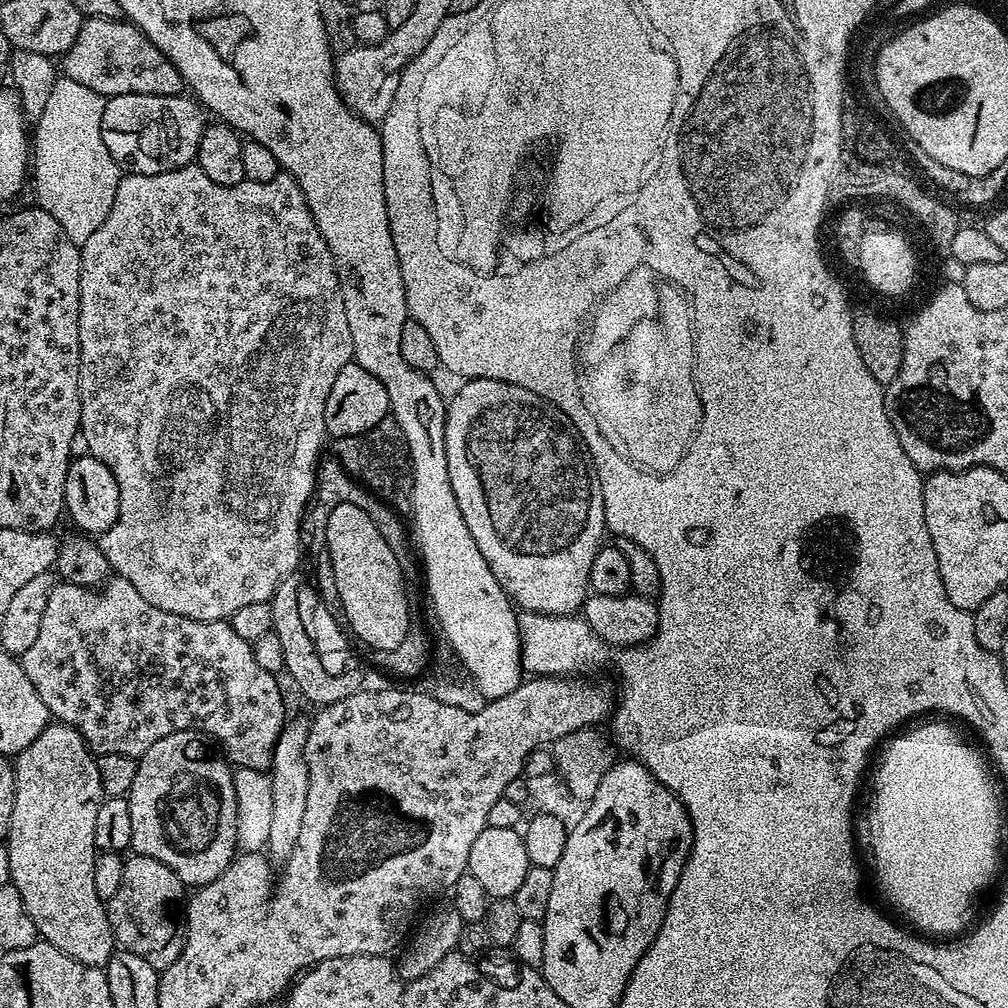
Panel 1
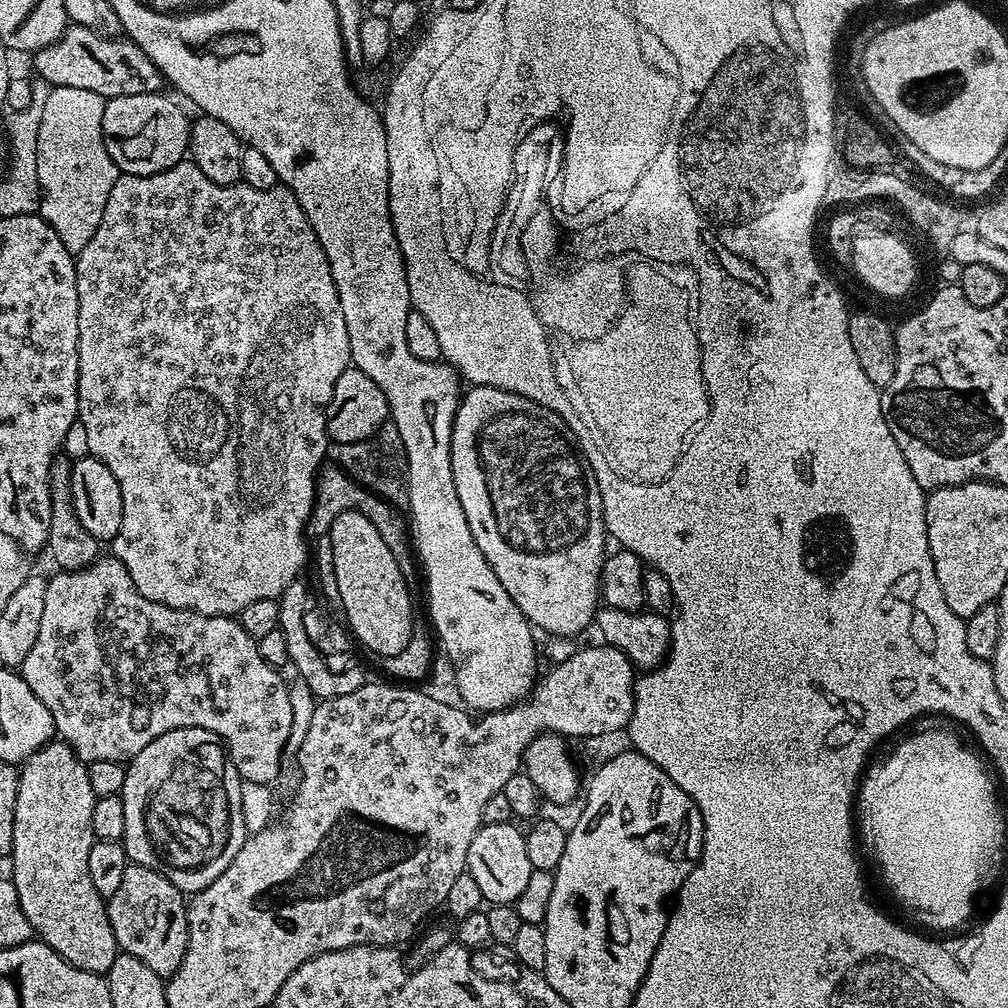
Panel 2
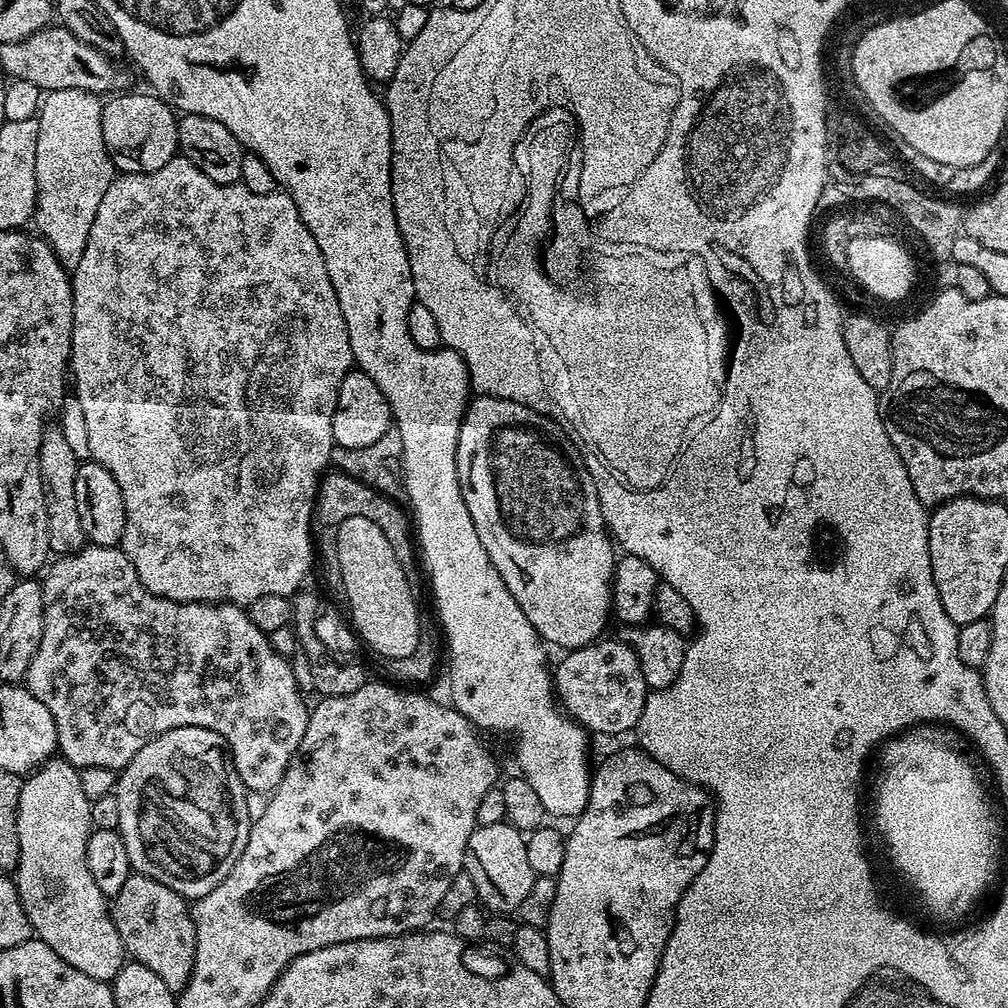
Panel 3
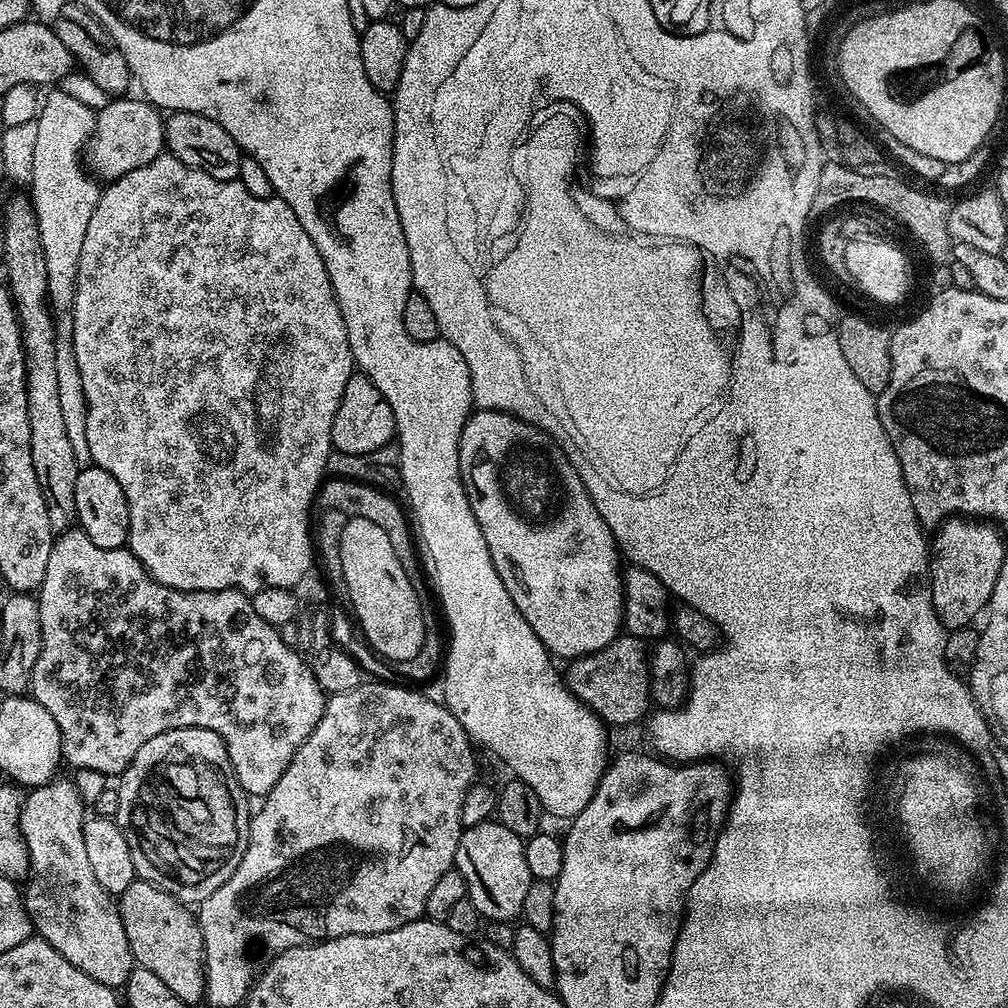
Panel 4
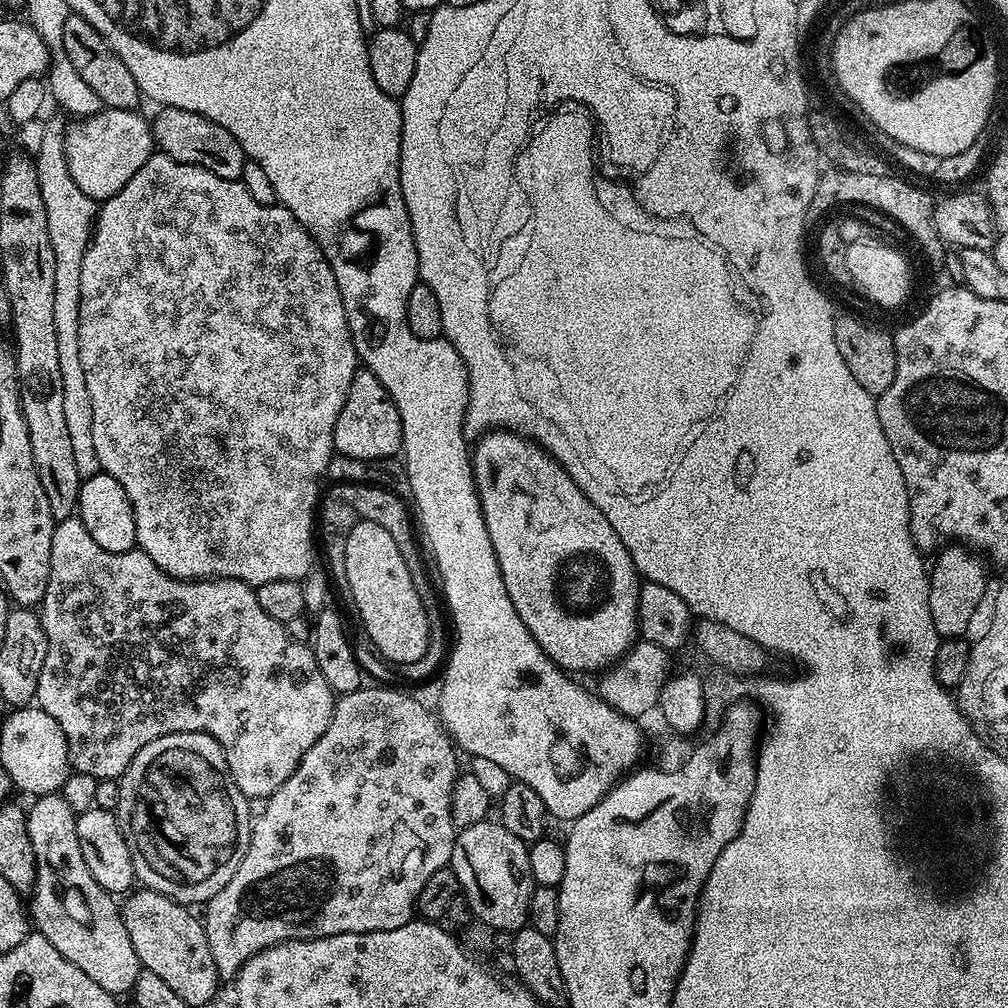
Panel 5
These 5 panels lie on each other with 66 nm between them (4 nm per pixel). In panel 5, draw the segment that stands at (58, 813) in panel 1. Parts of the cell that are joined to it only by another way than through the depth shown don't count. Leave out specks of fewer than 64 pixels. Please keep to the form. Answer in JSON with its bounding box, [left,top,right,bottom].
[27,794,142,998]

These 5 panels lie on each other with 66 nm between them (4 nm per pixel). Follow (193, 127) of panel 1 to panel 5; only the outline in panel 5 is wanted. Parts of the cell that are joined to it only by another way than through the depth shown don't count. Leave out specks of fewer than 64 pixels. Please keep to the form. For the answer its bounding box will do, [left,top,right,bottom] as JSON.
[64,107,154,202]

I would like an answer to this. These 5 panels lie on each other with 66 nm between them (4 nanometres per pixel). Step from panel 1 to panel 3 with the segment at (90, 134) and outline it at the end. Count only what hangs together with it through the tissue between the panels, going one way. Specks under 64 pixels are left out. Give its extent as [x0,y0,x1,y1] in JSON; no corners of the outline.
[34,90,114,270]

